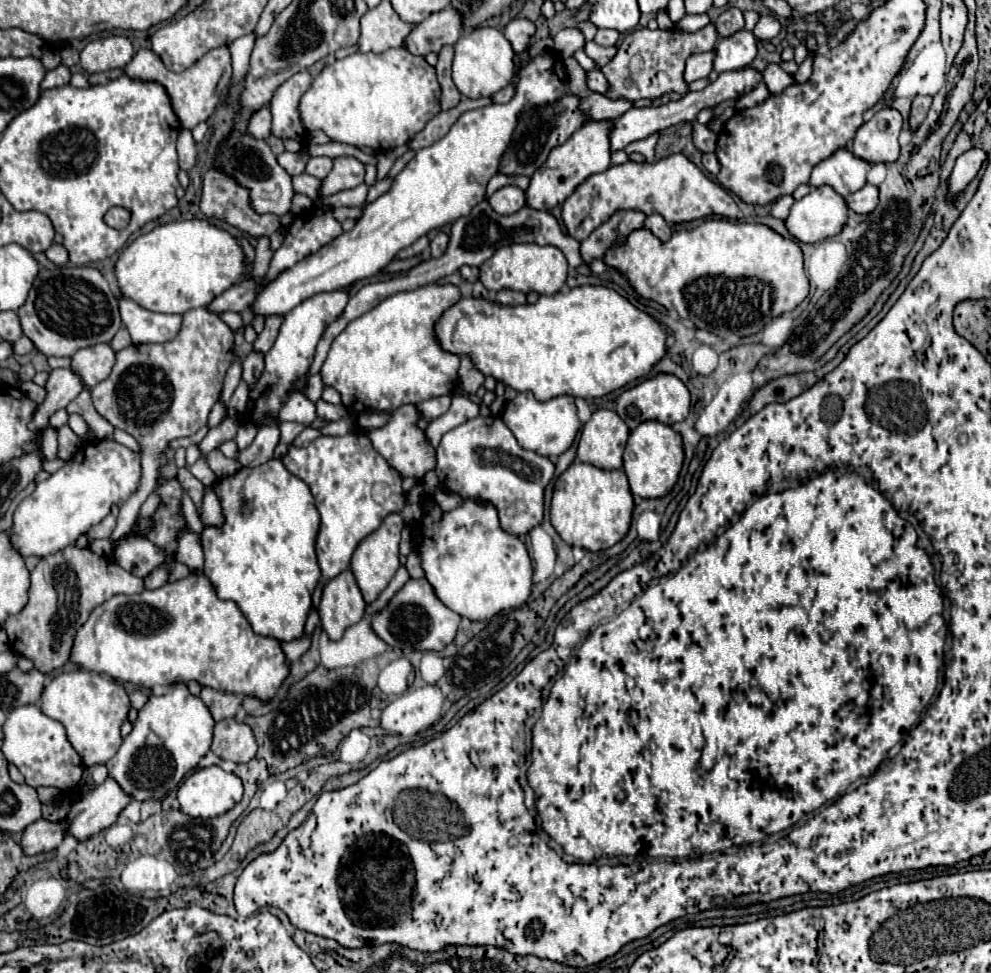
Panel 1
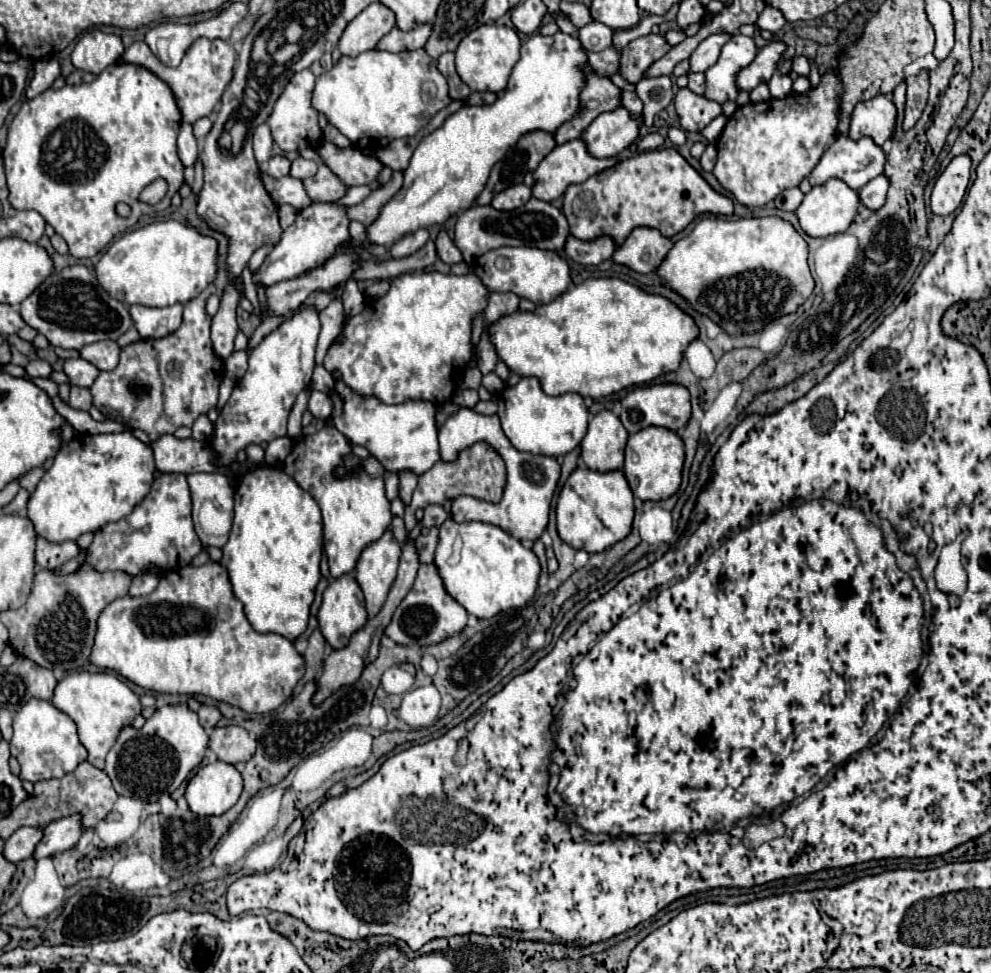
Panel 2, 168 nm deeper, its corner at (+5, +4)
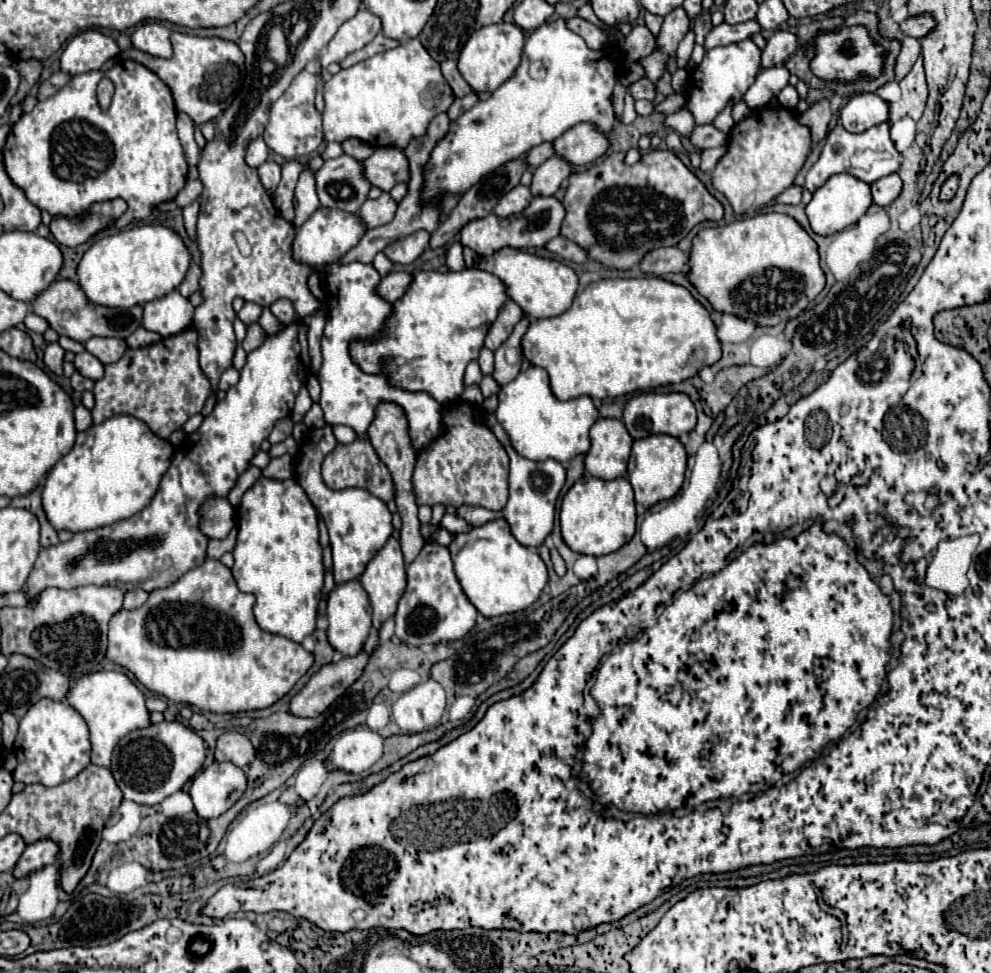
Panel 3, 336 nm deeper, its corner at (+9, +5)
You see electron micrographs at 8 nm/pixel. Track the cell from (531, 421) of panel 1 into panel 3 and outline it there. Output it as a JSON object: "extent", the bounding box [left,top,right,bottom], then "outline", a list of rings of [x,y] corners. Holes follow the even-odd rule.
{"extent":[496,366,598,464],"outline":[[[530,366],[520,372],[512,382],[500,388],[496,418],[510,436],[510,442],[520,456],[536,462],[554,458],[564,464],[576,454],[588,452],[588,430],[598,420],[598,410],[588,396],[560,402],[550,390],[546,370]]]}

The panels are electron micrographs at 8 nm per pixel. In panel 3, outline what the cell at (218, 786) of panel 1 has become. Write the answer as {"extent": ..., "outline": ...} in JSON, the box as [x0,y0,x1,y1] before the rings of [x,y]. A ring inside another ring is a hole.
{"extent":[190,762,246,820],"outline":[[[214,762],[198,772],[190,784],[190,798],[198,816],[210,820],[224,814],[246,790],[246,774],[230,762]]]}

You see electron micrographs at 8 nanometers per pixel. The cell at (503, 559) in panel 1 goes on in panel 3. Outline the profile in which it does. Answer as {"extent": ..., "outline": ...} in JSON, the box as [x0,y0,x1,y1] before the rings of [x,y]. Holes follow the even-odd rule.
{"extent":[448,518,548,616],"outline":[[[502,518],[490,520],[484,526],[472,526],[470,532],[452,534],[448,548],[462,590],[482,616],[502,616],[528,608],[538,600],[548,582],[546,564],[538,552],[518,544],[518,540],[510,534],[508,522]]]}

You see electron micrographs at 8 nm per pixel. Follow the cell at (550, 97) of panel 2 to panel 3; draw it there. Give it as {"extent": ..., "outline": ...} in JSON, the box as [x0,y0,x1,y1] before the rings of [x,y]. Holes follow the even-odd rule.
{"extent":[422,18,618,196],"outline":[[[562,18],[548,20],[540,28],[536,28],[526,38],[522,62],[516,72],[488,100],[478,102],[474,108],[466,110],[458,120],[454,120],[448,134],[438,140],[438,144],[430,152],[426,168],[422,168],[422,178],[426,180],[426,196],[438,196],[438,192],[442,192],[442,196],[464,194],[484,174],[496,170],[512,158],[526,154],[530,148],[546,140],[554,142],[578,122],[592,122],[602,132],[610,132],[614,124],[610,92],[614,88],[614,76],[618,72],[618,60],[610,54],[612,50],[614,48],[606,48],[606,52],[590,50],[578,34],[566,28],[566,22]]]}

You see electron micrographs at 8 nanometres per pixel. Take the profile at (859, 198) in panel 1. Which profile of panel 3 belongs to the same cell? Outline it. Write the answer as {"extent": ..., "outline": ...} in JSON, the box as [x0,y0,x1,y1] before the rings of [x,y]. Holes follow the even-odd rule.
{"extent":[870,174,902,206],"outline":[[[890,174],[890,176],[884,176],[884,178],[876,180],[874,184],[870,184],[870,188],[872,188],[872,200],[874,200],[874,204],[888,206],[900,194],[902,180],[900,180],[898,174]]]}

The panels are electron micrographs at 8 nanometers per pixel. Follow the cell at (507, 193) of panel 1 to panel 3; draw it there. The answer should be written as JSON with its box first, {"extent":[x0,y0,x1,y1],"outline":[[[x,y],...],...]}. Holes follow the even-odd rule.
{"extent":[494,184,532,218],"outline":[[[520,184],[520,186],[512,188],[506,196],[502,196],[502,200],[494,208],[494,214],[500,216],[500,218],[506,218],[510,214],[518,214],[518,212],[522,212],[530,204],[530,200],[532,200],[530,188]]]}

